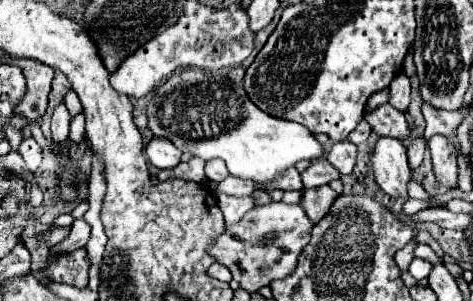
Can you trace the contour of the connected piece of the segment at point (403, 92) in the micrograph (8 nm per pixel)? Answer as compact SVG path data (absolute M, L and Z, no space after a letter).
M399 73L393 83L389 85L389 103L397 111L407 111L409 107L409 77L405 73Z

